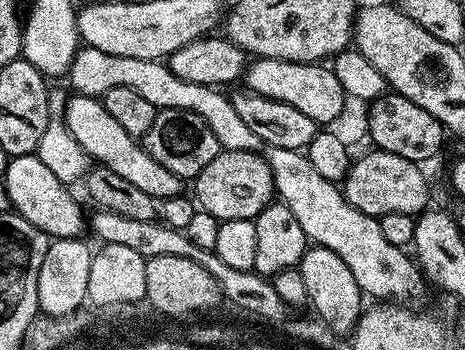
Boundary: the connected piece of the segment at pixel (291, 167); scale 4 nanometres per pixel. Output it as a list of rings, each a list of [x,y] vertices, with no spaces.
[[[80,47],[77,50],[66,77],[67,80],[72,80],[73,90],[76,93],[85,93],[91,97],[103,98],[104,93],[111,91],[113,87],[131,87],[133,91],[138,91],[138,95],[154,103],[158,111],[162,109],[194,111],[194,115],[206,119],[210,131],[214,131],[218,139],[221,150],[250,151],[251,153],[260,153],[262,150],[262,155],[268,160],[268,166],[272,172],[272,187],[275,196],[286,207],[290,207],[294,219],[298,219],[302,231],[306,231],[312,245],[321,245],[334,251],[334,255],[338,255],[338,259],[342,259],[342,263],[350,267],[350,271],[354,274],[354,283],[358,283],[361,294],[368,296],[369,293],[370,296],[376,297],[372,299],[379,299],[384,303],[412,303],[408,301],[416,301],[423,295],[426,278],[419,264],[409,254],[408,258],[404,254],[407,252],[401,246],[390,243],[384,238],[379,220],[358,211],[358,207],[350,204],[344,198],[341,186],[337,182],[322,179],[322,174],[314,168],[314,163],[310,163],[307,152],[265,145],[250,127],[246,127],[245,120],[238,115],[238,112],[234,111],[227,92],[221,91],[217,86],[206,85],[203,80],[198,83],[186,83],[186,79],[178,79],[178,75],[174,75],[174,71],[163,60],[130,59],[130,55],[110,55],[106,51],[87,47]]]

